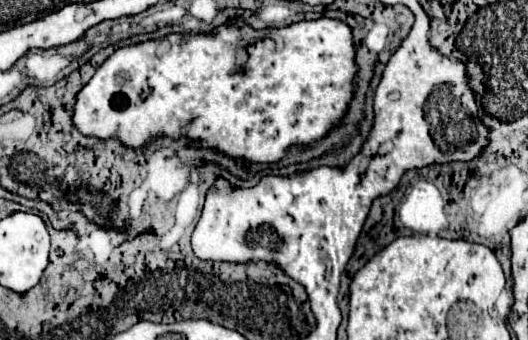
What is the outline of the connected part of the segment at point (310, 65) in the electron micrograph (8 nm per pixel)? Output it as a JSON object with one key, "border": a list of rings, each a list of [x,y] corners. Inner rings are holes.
{"border":[[[235,17],[235,19],[215,27],[209,33],[171,33],[163,39],[149,39],[149,41],[141,41],[141,43],[135,43],[135,45],[129,45],[129,47],[119,47],[113,55],[107,57],[107,61],[95,71],[95,75],[77,93],[75,103],[73,103],[71,121],[81,135],[97,137],[97,139],[103,139],[103,141],[117,139],[127,149],[145,149],[157,137],[191,139],[191,147],[213,149],[213,151],[219,151],[219,153],[234,159],[243,159],[247,163],[253,163],[253,165],[261,165],[261,163],[269,165],[269,163],[281,161],[287,155],[289,147],[299,145],[303,149],[311,149],[319,139],[325,139],[331,129],[343,125],[349,103],[351,103],[353,93],[355,93],[353,79],[359,71],[357,61],[355,61],[355,53],[357,53],[357,47],[353,43],[353,29],[345,21],[339,21],[339,19],[321,17],[321,19],[291,23],[283,29],[255,29],[255,27],[247,25],[241,17]],[[245,33],[249,33],[251,39],[255,37],[255,33],[263,33],[263,35],[259,35],[255,41],[251,41],[251,39],[245,41]]]}

